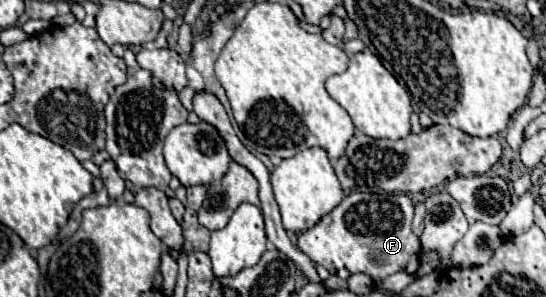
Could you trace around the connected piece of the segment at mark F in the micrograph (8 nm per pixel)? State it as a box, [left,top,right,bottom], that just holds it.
[298,191,420,281]

